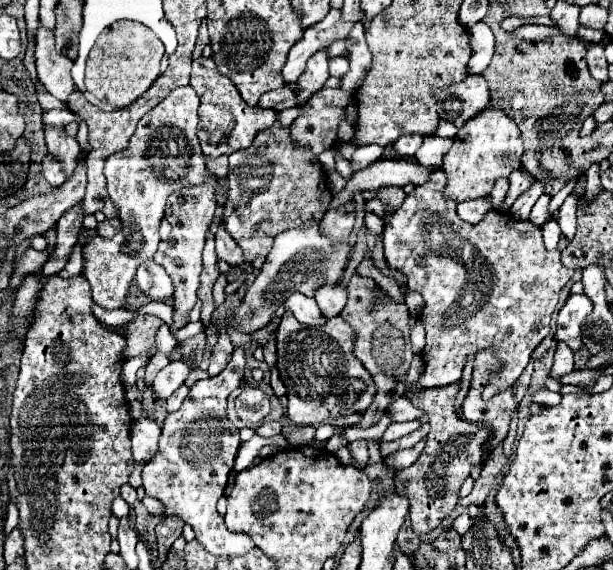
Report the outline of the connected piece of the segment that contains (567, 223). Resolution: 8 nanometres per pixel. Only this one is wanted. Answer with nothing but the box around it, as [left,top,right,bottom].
[558,192,580,240]

